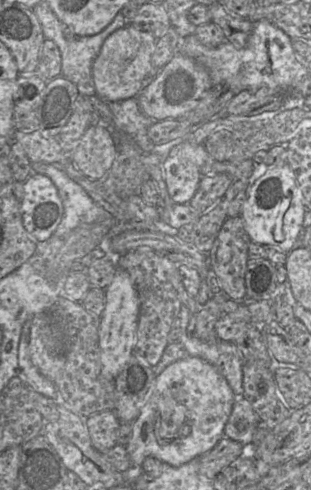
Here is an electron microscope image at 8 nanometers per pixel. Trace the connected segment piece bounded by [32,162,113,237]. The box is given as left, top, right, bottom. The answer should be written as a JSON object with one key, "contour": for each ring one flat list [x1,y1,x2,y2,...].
{"contour":[[32,163,32,170,45,174,55,184,63,205,63,217,54,236,66,236,80,225,113,219,109,212,97,204,82,186,72,180,62,168,51,163]]}

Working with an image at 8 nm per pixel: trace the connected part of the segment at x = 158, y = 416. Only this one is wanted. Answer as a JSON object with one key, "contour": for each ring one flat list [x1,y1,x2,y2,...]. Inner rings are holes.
{"contour":[[188,356,168,365,159,375,156,376,149,395,145,399,140,409,138,417,132,422,132,436,126,445,126,450,133,467,141,467,141,464,148,456,156,457,163,463,166,463,170,466,179,467,195,458,200,458,202,455,208,453,221,440,221,438,224,437,224,428,231,415,235,400,236,396,234,395,226,379,212,364,208,363,207,361,198,357]]}

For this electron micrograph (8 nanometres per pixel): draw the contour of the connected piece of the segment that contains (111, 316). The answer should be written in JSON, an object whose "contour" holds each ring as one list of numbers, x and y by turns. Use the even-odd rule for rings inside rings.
{"contour":[[117,269,112,282,105,289,105,308,100,315,99,350,102,375,108,380,115,380,123,370,136,343,139,317,139,298,129,273]]}

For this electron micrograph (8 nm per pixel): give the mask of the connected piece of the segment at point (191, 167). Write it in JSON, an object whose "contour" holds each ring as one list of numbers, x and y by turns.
{"contour":[[188,141,176,143,163,162,163,174,174,203,188,204,195,195,202,175]]}

